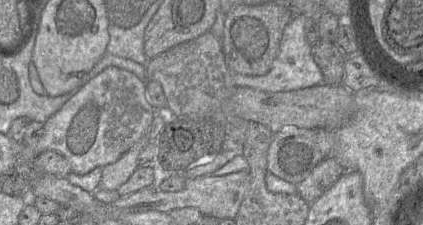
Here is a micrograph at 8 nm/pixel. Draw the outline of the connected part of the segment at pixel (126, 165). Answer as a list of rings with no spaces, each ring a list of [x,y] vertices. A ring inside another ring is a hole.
[[[147,137],[139,140],[115,163],[104,166],[99,187],[109,191],[116,191],[124,184],[138,168],[139,154],[147,143]]]

